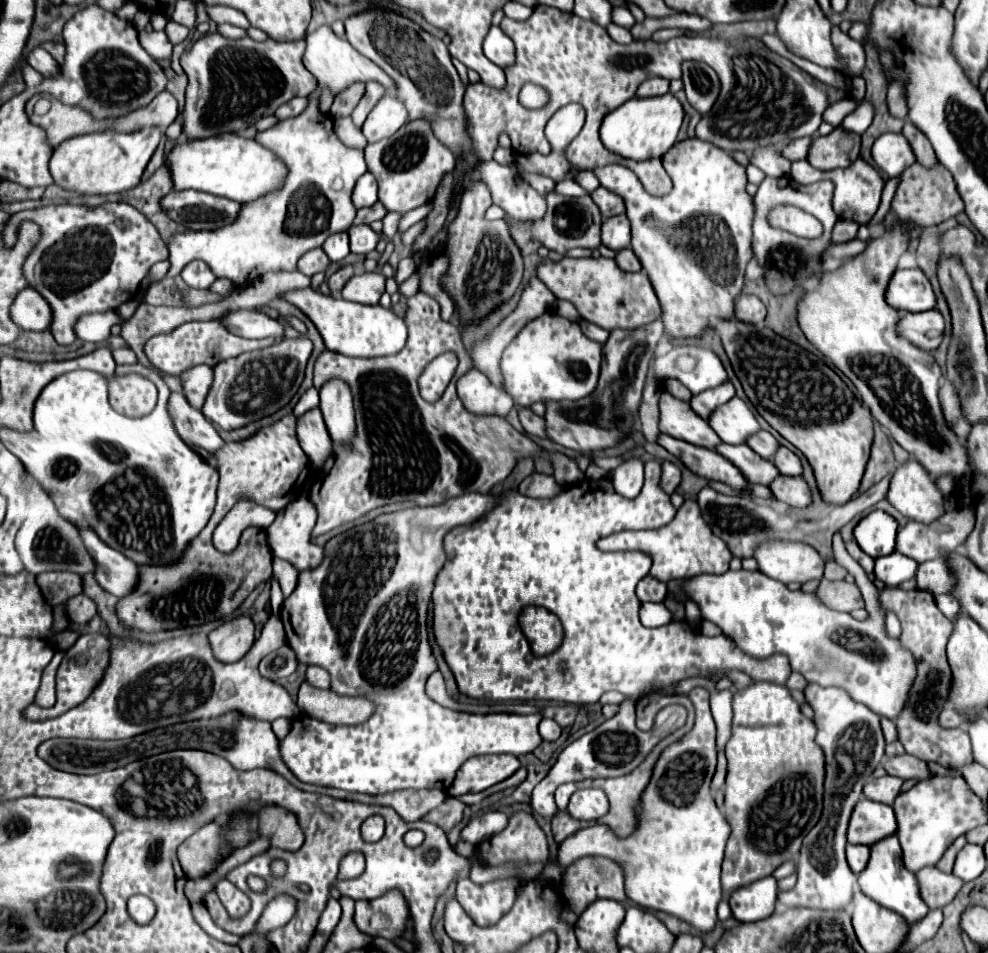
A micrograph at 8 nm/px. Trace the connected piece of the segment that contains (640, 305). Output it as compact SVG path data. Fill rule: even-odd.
M576 258L576 262L550 262L538 268L538 278L556 298L570 300L580 316L604 330L636 330L662 318L662 308L646 272L624 272L612 258ZM634 284L634 288L632 288Z

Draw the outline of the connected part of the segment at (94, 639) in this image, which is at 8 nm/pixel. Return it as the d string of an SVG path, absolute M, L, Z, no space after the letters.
M88 632L88 634L80 634L80 638L76 640L76 644L72 648L66 650L66 656L58 668L58 674L56 674L56 704L52 708L26 708L24 716L28 718L34 718L34 720L46 720L46 718L54 718L54 716L60 716L64 714L66 710L82 704L92 692L94 688L100 684L108 664L110 664L110 636L106 634L100 634L100 632Z

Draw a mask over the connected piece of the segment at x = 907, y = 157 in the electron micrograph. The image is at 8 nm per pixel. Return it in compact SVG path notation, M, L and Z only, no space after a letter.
M882 134L872 146L872 158L888 178L900 176L908 166L914 164L912 148L902 134Z

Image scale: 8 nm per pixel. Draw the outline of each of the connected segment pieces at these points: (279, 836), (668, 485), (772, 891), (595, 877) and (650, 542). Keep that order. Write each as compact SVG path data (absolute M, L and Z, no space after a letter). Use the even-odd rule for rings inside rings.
M270 806L264 808L258 816L258 834L270 840L270 848L280 850L296 850L304 842L304 834L298 826L294 814L286 814L286 810Z
M664 462L662 464L662 480L660 486L664 488L664 492L672 494L680 484L680 470L672 464L672 462Z
M774 876L756 880L744 888L738 888L730 896L732 916L738 922L758 922L774 912L774 902L778 896L778 884Z
M608 858L578 859L566 870L563 883L562 900L576 914L598 898L626 898L622 870Z
M686 500L674 520L660 530L622 530L614 532L598 540L596 544L600 550L614 552L614 548L622 550L640 550L652 558L652 576L662 582L681 578L692 578L696 574L722 574L728 570L728 562L732 558L728 546L708 530L708 524L700 516L700 508L694 500Z

